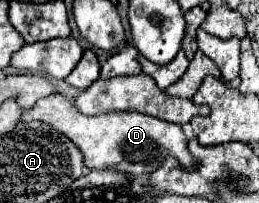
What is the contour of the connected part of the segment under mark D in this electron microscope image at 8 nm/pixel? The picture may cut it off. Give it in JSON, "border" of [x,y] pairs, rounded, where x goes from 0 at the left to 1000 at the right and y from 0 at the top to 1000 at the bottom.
{"border":[[[205,458],[189,478],[151,488],[127,537],[89,547],[89,606],[104,596],[166,596],[205,635],[236,645],[320,754],[320,793],[344,833],[444,833],[506,862],[568,862],[598,842],[645,764],[683,773],[714,833],[745,823],[745,764],[722,734],[722,675],[707,635],[691,616],[552,557],[436,547],[336,576],[305,557],[297,527],[282,527],[282,507],[251,468]]]}

